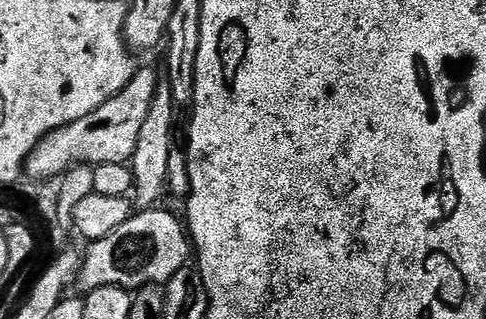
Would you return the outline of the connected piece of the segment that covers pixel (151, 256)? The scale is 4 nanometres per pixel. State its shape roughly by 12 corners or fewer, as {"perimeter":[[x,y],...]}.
{"perimeter":[[136,211],[92,241],[75,284],[161,286],[191,260],[180,215]]}

